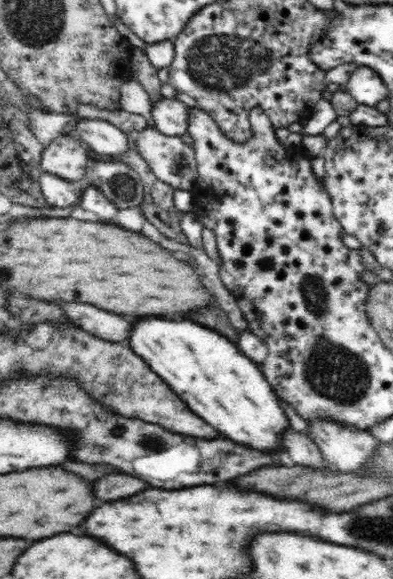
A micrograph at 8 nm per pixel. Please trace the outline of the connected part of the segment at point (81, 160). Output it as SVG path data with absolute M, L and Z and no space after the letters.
M63 133L43 150L41 168L44 172L64 178L65 180L81 182L87 161L92 153L81 139L73 138Z

